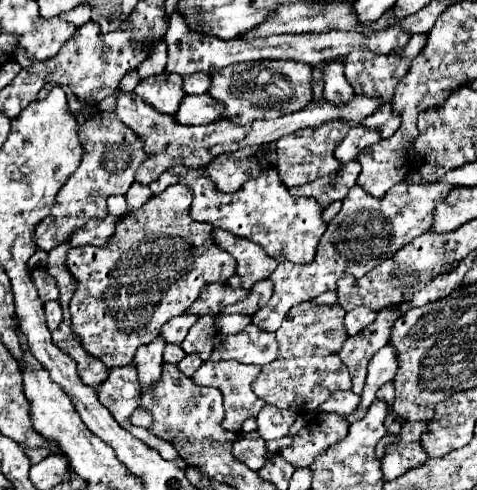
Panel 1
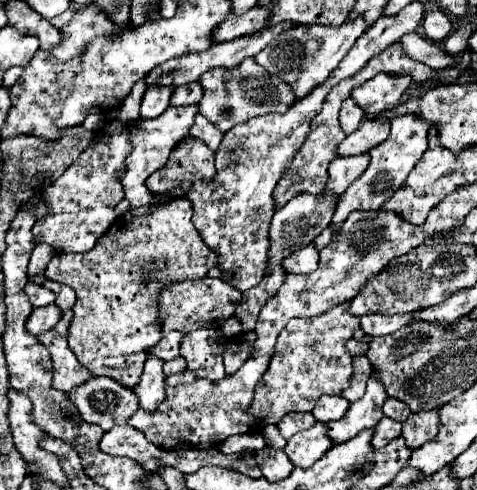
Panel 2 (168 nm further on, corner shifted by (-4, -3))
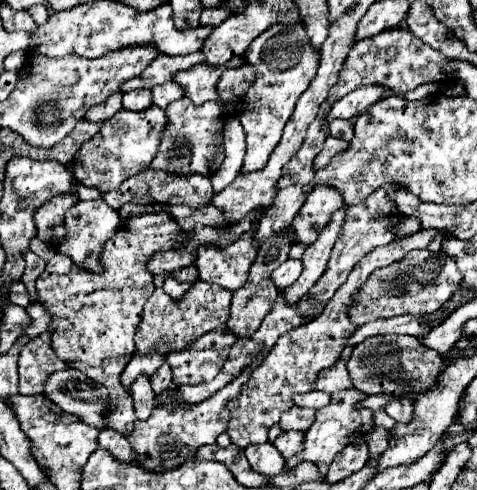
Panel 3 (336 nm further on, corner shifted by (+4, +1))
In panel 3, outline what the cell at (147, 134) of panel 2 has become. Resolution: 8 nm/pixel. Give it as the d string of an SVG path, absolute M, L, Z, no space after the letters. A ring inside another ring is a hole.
M152 104L142 112L130 112L130 110L116 112L110 120L104 122L104 128L92 140L84 142L84 146L80 148L76 156L76 160L80 158L76 170L78 182L82 182L84 186L94 186L100 192L110 192L120 188L120 184L126 178L150 168L152 156L156 154L156 148L160 146L166 128L168 128L168 116L156 104Z

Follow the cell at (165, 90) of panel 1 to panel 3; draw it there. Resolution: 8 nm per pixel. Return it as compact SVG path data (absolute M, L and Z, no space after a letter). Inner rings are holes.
M132 90L132 92L126 92L122 104L124 104L126 110L140 112L142 108L152 106L152 92L150 90Z

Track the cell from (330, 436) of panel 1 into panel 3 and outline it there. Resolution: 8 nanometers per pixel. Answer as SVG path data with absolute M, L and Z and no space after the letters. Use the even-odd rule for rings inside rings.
M298 430L282 432L276 438L274 446L280 450L284 460L290 460L292 456L296 456L296 454L300 454L304 450L304 432L298 432Z

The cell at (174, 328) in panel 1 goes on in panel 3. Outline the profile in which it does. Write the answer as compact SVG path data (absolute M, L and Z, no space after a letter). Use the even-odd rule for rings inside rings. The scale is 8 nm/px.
M152 350L148 354L134 354L132 360L128 362L126 370L122 372L122 384L126 388L130 388L132 380L136 380L138 374L146 374L146 376L152 376L152 372L156 372L156 368L160 368L160 364L166 360L164 354Z

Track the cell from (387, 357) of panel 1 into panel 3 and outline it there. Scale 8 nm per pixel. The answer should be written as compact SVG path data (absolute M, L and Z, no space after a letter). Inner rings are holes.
M350 388L350 390L344 390L344 392L332 394L330 404L324 406L324 408L320 408L316 412L316 420L314 420L314 424L308 428L308 432L304 436L304 452L300 452L300 456L294 456L292 460L288 460L284 470L296 466L302 460L308 460L308 462L318 464L320 472L328 472L328 466L330 466L332 458L344 446L348 446L356 438L366 436L374 428L374 416L372 416L372 412L368 408L360 406L364 398L366 398L366 394L360 392L360 390L356 390L356 388Z

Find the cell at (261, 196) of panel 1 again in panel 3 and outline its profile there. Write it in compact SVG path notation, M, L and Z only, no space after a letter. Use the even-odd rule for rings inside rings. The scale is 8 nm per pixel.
M286 260L284 264L280 264L272 272L272 282L278 288L288 288L290 284L294 284L298 280L300 272L302 272L302 262L300 260Z

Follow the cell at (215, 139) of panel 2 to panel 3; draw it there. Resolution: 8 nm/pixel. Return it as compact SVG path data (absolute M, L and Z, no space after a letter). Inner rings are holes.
M180 98L166 108L168 114L168 132L164 132L160 148L150 164L150 168L188 174L200 172L204 176L212 176L222 160L224 160L224 144L222 144L222 126L224 118L220 116L220 104L202 104L194 106L192 100Z

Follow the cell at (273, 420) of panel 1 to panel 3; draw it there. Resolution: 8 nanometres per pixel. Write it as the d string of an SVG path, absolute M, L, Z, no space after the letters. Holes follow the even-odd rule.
M292 406L288 412L282 414L280 418L280 428L282 430L300 430L300 432L306 432L312 422L314 422L314 410L310 408L300 408L300 406Z

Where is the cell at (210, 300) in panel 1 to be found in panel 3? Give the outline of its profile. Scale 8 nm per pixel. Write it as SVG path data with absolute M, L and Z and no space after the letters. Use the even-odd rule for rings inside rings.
M196 280L180 300L172 300L162 288L156 288L144 306L142 322L136 330L136 352L150 352L152 348L160 348L160 352L168 354L174 350L184 350L196 336L202 336L204 332L210 332L228 320L230 298L232 292L202 280Z

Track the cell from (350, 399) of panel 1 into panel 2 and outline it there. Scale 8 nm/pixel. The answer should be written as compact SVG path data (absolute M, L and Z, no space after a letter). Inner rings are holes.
M322 396L320 404L316 404L312 414L318 422L326 424L332 420L340 420L344 416L344 412L348 410L348 406L350 406L350 402L344 400L342 396Z

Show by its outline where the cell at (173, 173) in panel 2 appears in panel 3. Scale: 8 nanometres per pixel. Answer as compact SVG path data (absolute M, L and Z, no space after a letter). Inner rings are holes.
M144 170L132 178L128 178L116 192L106 192L104 200L108 202L108 206L112 206L114 210L120 210L122 204L126 202L134 202L134 204L188 204L192 208L202 208L204 204L208 204L214 196L212 190L212 182L210 176L202 176L202 174L170 174L170 172L160 172L160 170Z

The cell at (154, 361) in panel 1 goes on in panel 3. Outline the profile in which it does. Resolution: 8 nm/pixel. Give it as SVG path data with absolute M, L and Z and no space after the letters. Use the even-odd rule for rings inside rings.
M144 374L138 376L138 378L134 380L134 384L130 386L130 392L132 392L134 410L136 410L138 420L148 420L150 412L152 412L154 406L156 406L156 394L152 392L150 378L144 376Z

